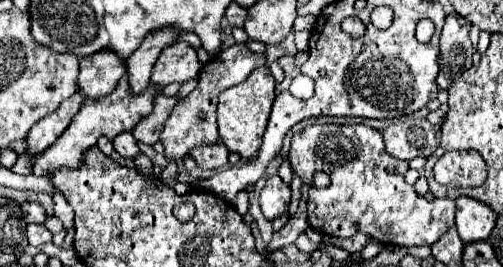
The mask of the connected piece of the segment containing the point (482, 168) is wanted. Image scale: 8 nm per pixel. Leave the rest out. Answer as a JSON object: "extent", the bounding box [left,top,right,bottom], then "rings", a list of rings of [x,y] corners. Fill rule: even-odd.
{"extent":[435,150,487,187],"rings":[[[476,150],[445,153],[436,162],[435,179],[446,187],[477,187],[487,178],[487,165]]]}

